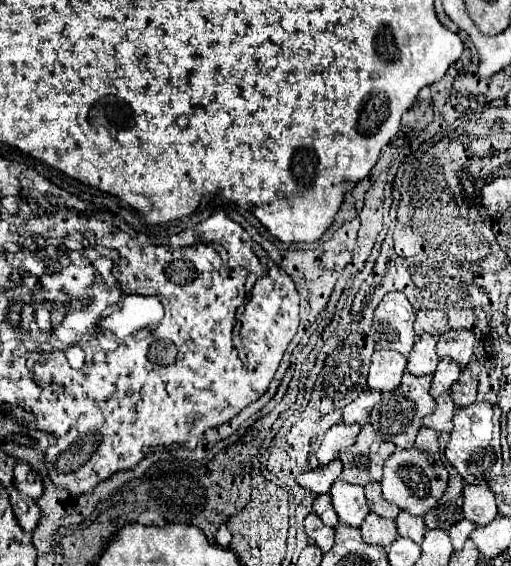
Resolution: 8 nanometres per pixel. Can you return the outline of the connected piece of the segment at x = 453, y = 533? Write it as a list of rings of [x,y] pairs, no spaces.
[[[459,520],[457,524],[453,524],[453,528],[449,530],[449,536],[451,536],[451,542],[453,542],[455,550],[463,548],[463,544],[469,538],[469,534],[471,534],[473,528],[475,528],[475,524],[469,522],[469,520]]]

